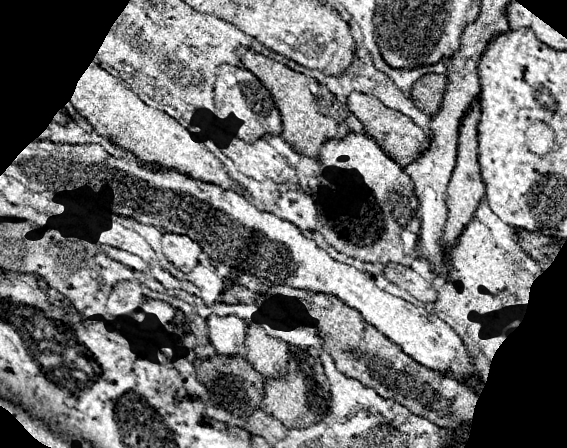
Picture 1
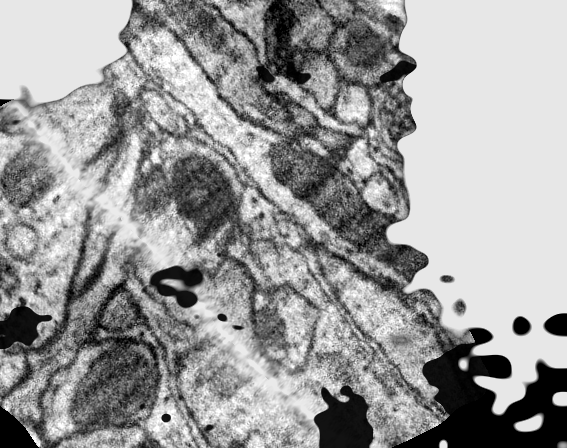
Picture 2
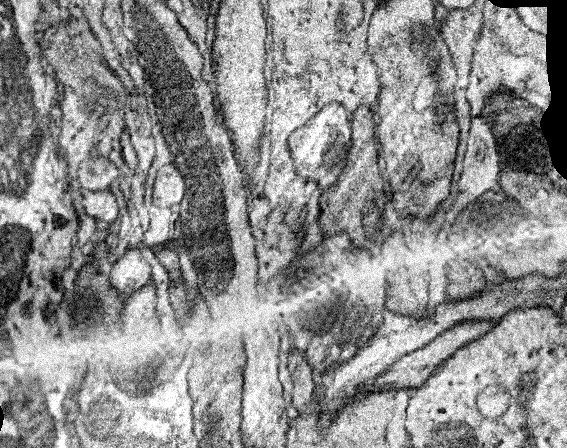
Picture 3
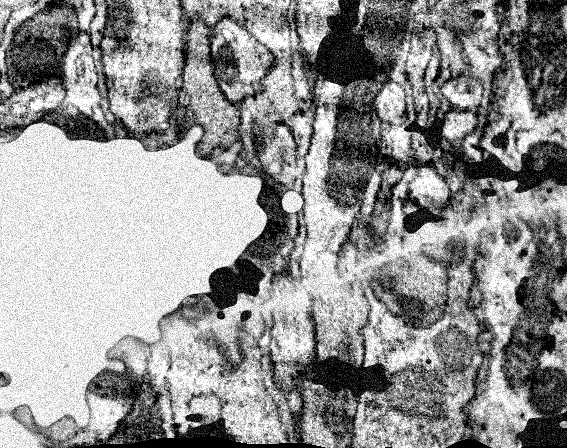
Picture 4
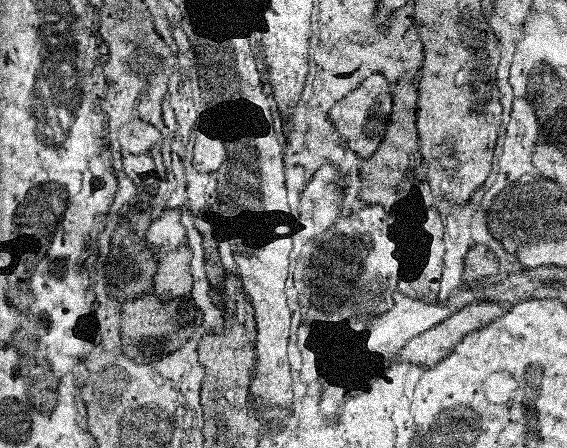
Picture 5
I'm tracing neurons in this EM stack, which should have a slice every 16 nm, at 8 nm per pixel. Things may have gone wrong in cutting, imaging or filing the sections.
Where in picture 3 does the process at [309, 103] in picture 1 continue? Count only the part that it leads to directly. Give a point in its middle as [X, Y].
[356, 205]

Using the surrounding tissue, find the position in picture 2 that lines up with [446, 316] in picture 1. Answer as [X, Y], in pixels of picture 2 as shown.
[135, 71]

